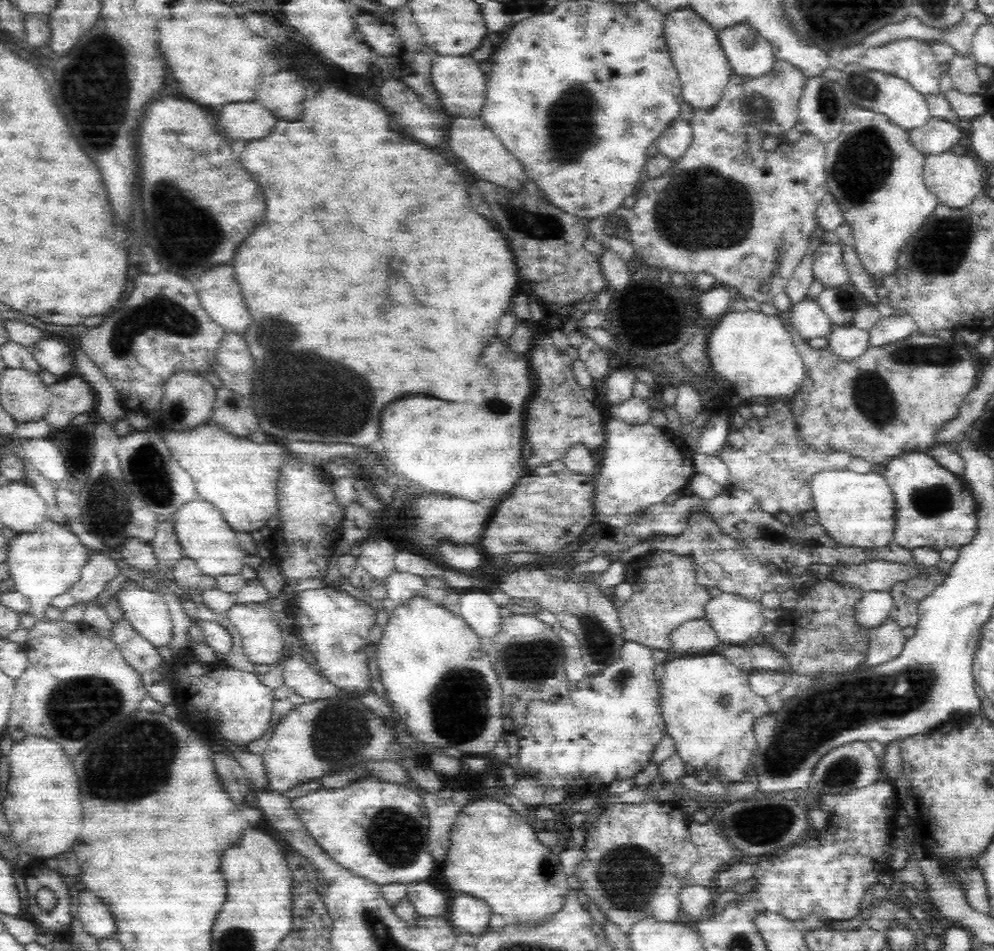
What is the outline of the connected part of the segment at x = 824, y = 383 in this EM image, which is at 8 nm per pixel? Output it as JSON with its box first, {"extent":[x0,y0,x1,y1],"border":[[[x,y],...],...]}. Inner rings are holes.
{"extent":[791,332,978,462],"border":[[[918,332],[892,342],[872,344],[864,354],[852,358],[834,352],[827,341],[818,344],[818,348],[806,342],[800,338],[796,340],[806,374],[792,399],[791,410],[808,443],[820,450],[846,451],[851,458],[856,456],[868,462],[882,462],[888,456],[906,451],[926,453],[937,441],[938,434],[960,416],[972,389],[978,385],[978,370],[974,364],[976,354],[967,340],[957,333],[950,340],[944,340],[937,334]]]}

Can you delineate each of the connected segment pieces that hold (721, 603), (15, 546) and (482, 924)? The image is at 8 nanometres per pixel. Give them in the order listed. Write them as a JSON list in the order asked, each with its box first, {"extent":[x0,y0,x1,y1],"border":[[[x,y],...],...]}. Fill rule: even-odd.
[{"extent":[707,591,773,642],"border":[[[721,591],[708,602],[707,617],[713,622],[714,628],[724,642],[746,642],[773,628],[771,621],[766,618],[766,608],[760,598],[756,600],[743,592]]]},{"extent":[5,520,88,609],"border":[[[45,520],[36,532],[18,533],[9,541],[5,561],[15,590],[30,597],[35,609],[48,602],[48,598],[66,592],[68,586],[79,579],[88,555],[86,547],[72,532],[54,521]]]},{"extent":[448,894,493,934],"border":[[[460,894],[451,902],[448,918],[456,928],[465,929],[471,934],[480,934],[490,924],[493,913],[490,904],[483,899]]]}]

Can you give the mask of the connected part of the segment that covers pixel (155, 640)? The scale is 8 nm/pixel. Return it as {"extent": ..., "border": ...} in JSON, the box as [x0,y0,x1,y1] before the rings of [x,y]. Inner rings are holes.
{"extent":[119,580,175,646],"border":[[[128,580],[119,592],[123,614],[132,626],[154,646],[171,646],[175,626],[169,606],[154,591],[138,587]]]}

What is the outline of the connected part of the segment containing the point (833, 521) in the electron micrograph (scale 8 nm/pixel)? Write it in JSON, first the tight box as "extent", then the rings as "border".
{"extent":[810,470,893,550],"border":[[[824,470],[812,476],[810,492],[817,523],[834,546],[876,550],[893,542],[892,491],[879,473]]]}

